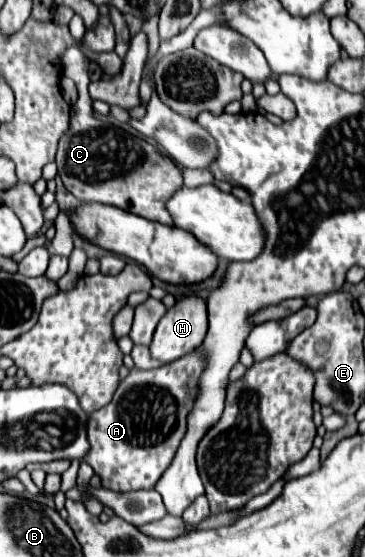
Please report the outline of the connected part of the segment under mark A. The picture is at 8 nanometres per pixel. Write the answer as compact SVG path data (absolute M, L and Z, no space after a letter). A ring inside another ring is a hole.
M203 349L163 365L159 369L131 369L113 395L113 401L87 421L89 453L83 459L101 479L101 487L111 491L153 489L169 467L187 429L187 415L197 397L197 383L203 373Z

